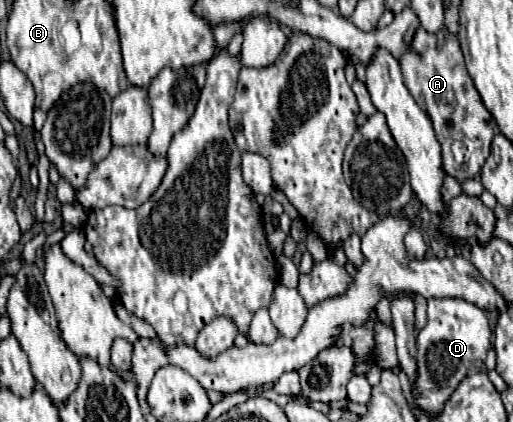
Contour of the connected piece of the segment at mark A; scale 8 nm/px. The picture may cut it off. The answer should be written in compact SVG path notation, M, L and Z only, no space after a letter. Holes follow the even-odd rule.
M419 28L411 48L399 60L403 70L403 80L415 98L415 102L427 112L433 122L435 134L443 146L443 168L447 174L457 180L467 180L475 176L475 170L469 170L469 164L457 164L451 152L451 144L459 138L481 140L481 158L489 156L489 144L495 136L497 122L491 112L483 106L483 100L465 68L463 54L457 38L449 30L439 30L437 34L429 34L425 28ZM485 148L485 150L483 150Z

